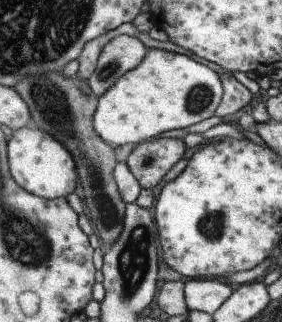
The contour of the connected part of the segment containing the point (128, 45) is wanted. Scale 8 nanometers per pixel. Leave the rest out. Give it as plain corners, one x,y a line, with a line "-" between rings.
126,34
116,36
102,53
98,70
90,78
91,88
96,94
104,96
129,70
140,65
146,54
146,46
137,37

